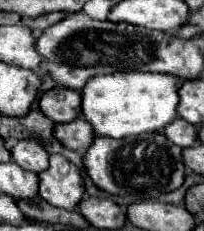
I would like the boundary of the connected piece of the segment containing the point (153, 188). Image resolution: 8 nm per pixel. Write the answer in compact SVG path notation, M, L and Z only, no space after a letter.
M141 134L129 138L103 138L97 136L83 156L89 178L97 188L113 196L135 196L139 200L153 200L159 194L173 192L185 182L183 148L169 142L165 134Z

